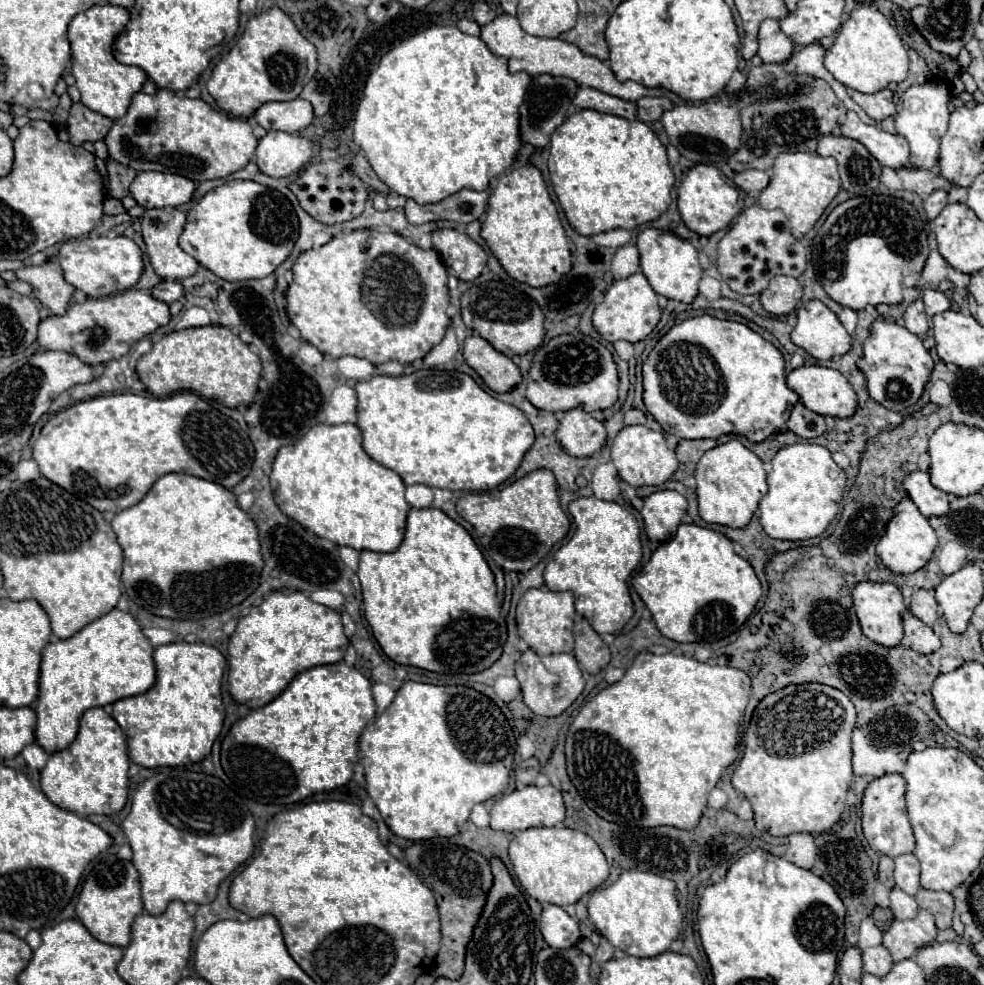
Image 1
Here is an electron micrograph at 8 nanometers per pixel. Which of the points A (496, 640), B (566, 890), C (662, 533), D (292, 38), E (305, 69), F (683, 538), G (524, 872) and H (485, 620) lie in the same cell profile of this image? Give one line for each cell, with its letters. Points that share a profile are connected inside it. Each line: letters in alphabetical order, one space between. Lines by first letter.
A H
B G
C
D E
F

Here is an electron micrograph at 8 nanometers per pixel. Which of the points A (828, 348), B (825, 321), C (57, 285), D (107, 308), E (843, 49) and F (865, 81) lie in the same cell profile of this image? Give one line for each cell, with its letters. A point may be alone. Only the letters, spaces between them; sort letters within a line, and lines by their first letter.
A B
C
D
E F

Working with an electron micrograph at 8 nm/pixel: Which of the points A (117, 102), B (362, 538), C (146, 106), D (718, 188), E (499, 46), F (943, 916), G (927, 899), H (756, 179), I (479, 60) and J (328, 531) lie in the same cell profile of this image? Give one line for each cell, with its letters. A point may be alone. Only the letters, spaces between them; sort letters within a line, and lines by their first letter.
A
B J
C
D
E
F G
H
I

